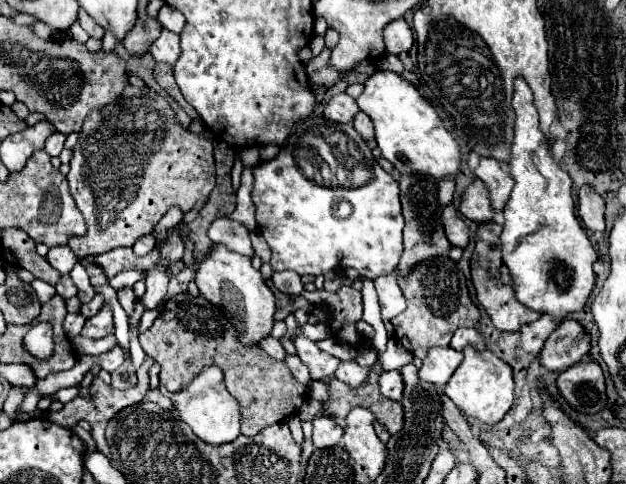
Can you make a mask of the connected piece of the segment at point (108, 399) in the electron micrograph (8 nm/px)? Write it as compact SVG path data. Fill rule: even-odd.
M145 358L145 364L137 370L137 384L135 384L133 388L129 388L129 390L117 392L117 390L113 390L109 384L105 384L101 378L95 378L95 380L91 382L91 386L89 386L89 396L77 396L75 400L71 400L71 402L64 406L62 410L65 411L64 413L62 411L52 413L52 418L50 413L48 419L51 422L71 429L74 429L75 422L87 420L87 422L91 424L91 436L93 436L93 440L95 440L95 444L97 444L97 450L111 460L111 450L109 450L109 444L107 444L107 440L105 440L105 428L107 428L109 420L111 420L117 412L121 412L121 410L127 408L127 406L133 406L133 404L143 402L143 398L145 398L145 394L147 394L147 390L149 390L149 376L147 376L147 372L149 372L151 364L153 364L153 360L151 360L151 358Z

